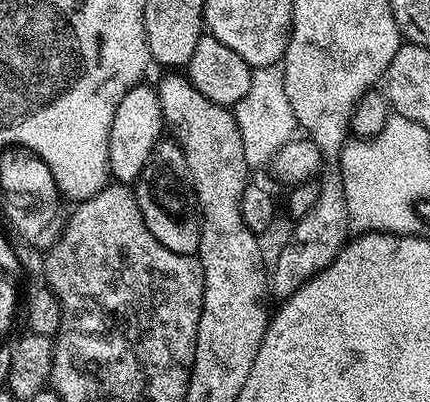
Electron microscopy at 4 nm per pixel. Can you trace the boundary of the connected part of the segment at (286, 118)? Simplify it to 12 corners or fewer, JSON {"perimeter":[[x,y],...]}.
{"perimeter":[[281,67],[253,69],[232,111],[247,165],[295,135]]}

